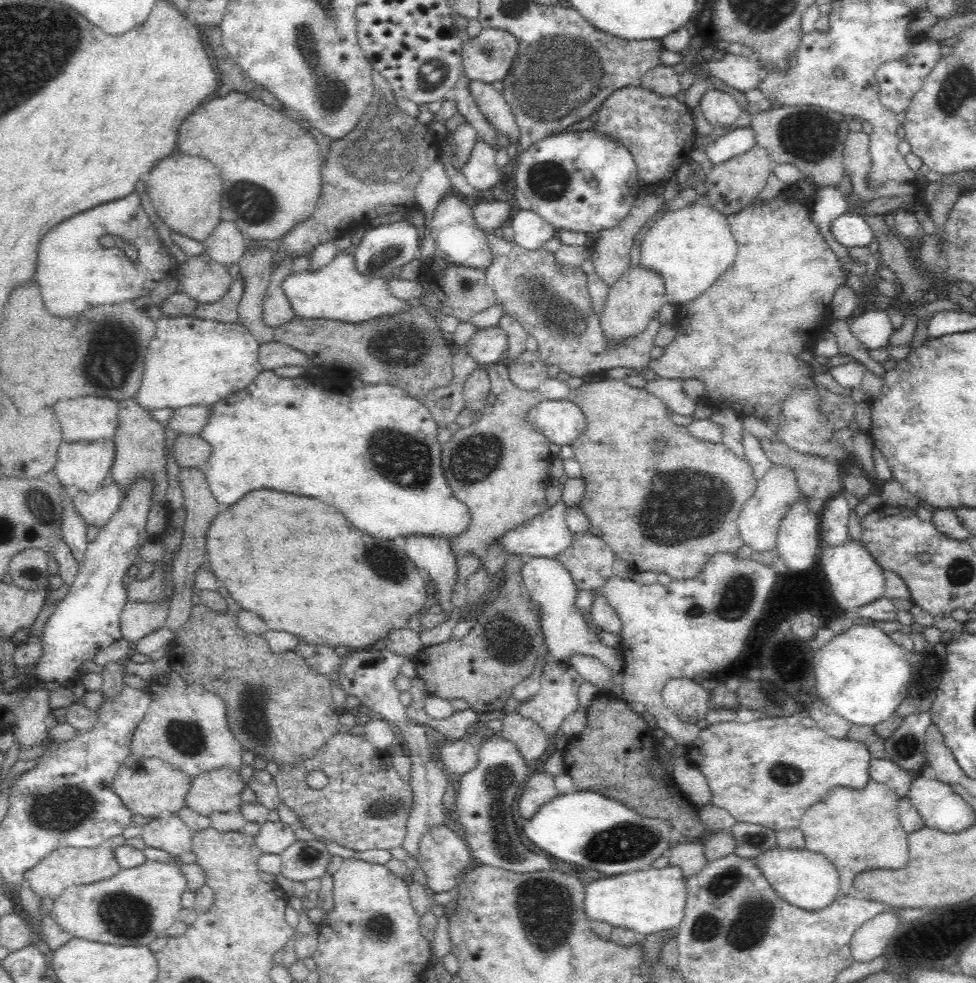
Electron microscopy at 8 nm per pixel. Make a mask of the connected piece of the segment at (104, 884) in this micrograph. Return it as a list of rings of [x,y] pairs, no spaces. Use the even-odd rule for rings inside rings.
[[[147,860],[144,864],[134,868],[120,869],[118,874],[106,880],[92,884],[72,884],[62,891],[55,899],[50,917],[53,918],[60,930],[76,938],[86,938],[104,944],[122,944],[122,946],[148,946],[154,938],[162,937],[164,930],[170,928],[176,918],[180,916],[182,892],[186,890],[187,880],[180,871],[180,863],[160,863]]]

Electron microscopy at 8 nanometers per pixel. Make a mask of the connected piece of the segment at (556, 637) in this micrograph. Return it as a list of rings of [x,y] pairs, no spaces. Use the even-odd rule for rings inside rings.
[[[529,558],[523,563],[520,573],[520,583],[524,584],[527,595],[535,604],[538,604],[538,609],[542,613],[539,622],[546,647],[548,647],[547,658],[552,661],[566,661],[572,654],[586,654],[601,660],[604,665],[610,667],[612,673],[620,677],[624,669],[621,646],[605,645],[600,639],[596,639],[594,633],[589,631],[589,622],[583,618],[574,604],[578,589],[574,585],[572,576],[565,571],[565,568],[554,559]]]

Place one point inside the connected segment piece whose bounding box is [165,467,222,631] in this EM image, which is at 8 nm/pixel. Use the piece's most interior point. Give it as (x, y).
(201, 507)

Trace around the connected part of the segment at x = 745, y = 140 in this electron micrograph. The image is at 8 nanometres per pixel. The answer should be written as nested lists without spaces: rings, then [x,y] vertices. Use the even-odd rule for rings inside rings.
[[[751,127],[734,129],[732,132],[728,132],[728,134],[718,138],[715,142],[710,141],[708,145],[703,147],[707,159],[713,166],[718,166],[718,164],[747,152],[750,148],[754,148],[757,145],[755,133]]]

